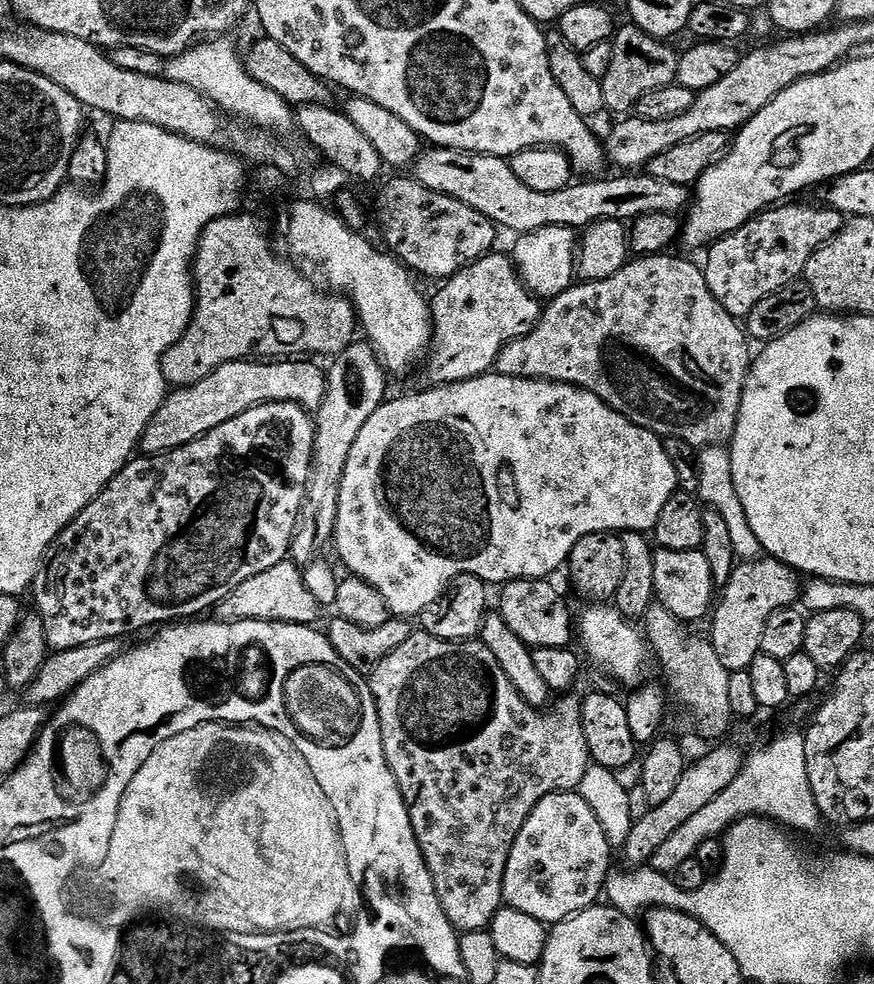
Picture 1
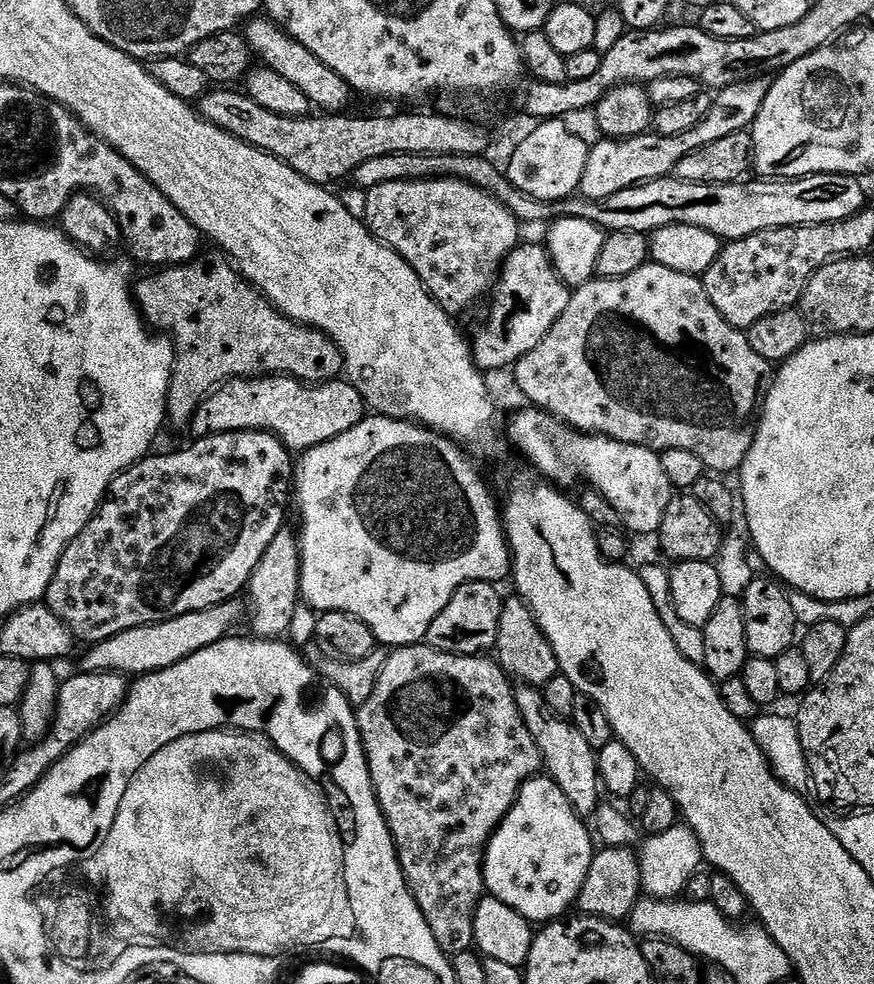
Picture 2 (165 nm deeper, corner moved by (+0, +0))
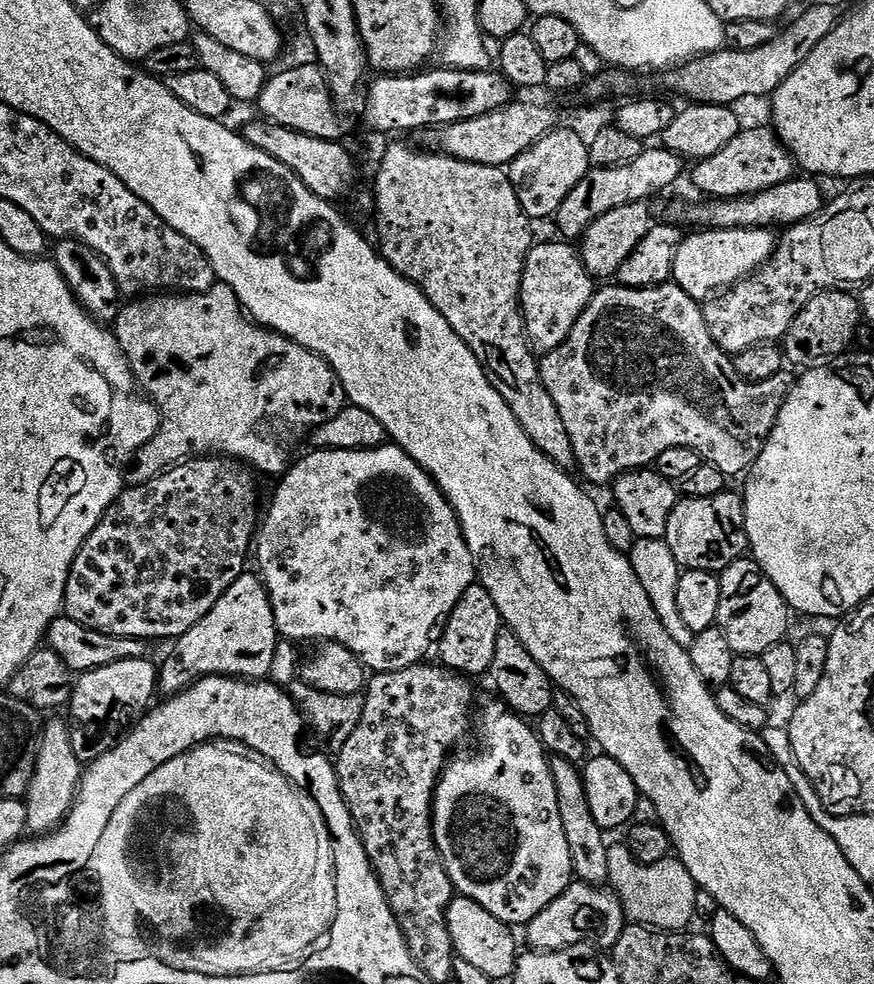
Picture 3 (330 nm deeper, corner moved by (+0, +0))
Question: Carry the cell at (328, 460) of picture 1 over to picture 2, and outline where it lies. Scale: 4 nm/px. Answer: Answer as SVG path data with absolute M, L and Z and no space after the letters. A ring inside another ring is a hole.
M285 526L279 534L266 546L266 554L262 554L262 562L254 566L254 574L248 580L246 597L246 616L252 619L251 635L256 638L280 638L287 633L290 618L294 618L294 610L301 603L300 594L300 541L297 533Z

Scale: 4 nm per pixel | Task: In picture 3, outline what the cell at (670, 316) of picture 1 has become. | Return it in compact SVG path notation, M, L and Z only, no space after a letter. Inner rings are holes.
M674 282L659 284L653 288L611 287L604 288L601 292L599 289L593 295L586 310L582 310L578 322L574 322L574 330L570 330L566 342L562 342L562 346L554 350L543 353L539 361L542 382L546 390L550 390L550 398L554 398L554 406L558 406L558 414L562 417L563 424L566 425L566 434L570 434L570 443L574 445L574 458L578 472L581 472L592 484L611 485L625 472L644 470L655 465L658 454L670 450L670 446L690 446L698 450L701 461L718 466L718 470L722 470L724 476L735 478L741 475L740 477L743 477L754 466L758 454L762 454L774 430L778 414L792 389L794 376L791 374L793 373L785 370L774 374L774 378L766 382L754 382L753 384L749 380L744 380L742 374L734 370L732 357L720 349L718 342L714 342L714 338L710 338L710 330L706 326L701 301L690 298L690 294L686 294L686 290L682 290Z

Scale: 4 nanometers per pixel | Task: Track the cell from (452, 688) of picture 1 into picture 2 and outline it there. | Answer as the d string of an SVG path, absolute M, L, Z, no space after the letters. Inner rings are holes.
M424 642L411 644L405 648L389 651L386 666L382 666L382 674L374 686L374 694L370 694L370 698L366 698L366 702L359 705L356 721L364 743L364 753L370 766L370 778L374 782L376 798L380 803L382 814L390 826L390 834L394 838L394 846L398 854L398 862L402 866L402 874L406 878L426 922L430 924L430 930L434 932L438 946L442 946L442 950L447 952L449 957L469 951L473 947L474 910L478 910L478 902L486 895L484 849L488 846L489 838L495 834L496 827L504 821L506 814L520 796L522 785L537 775L542 768L538 746L534 742L530 730L526 730L526 722L516 705L513 681L499 663L487 655L455 656L434 650Z

